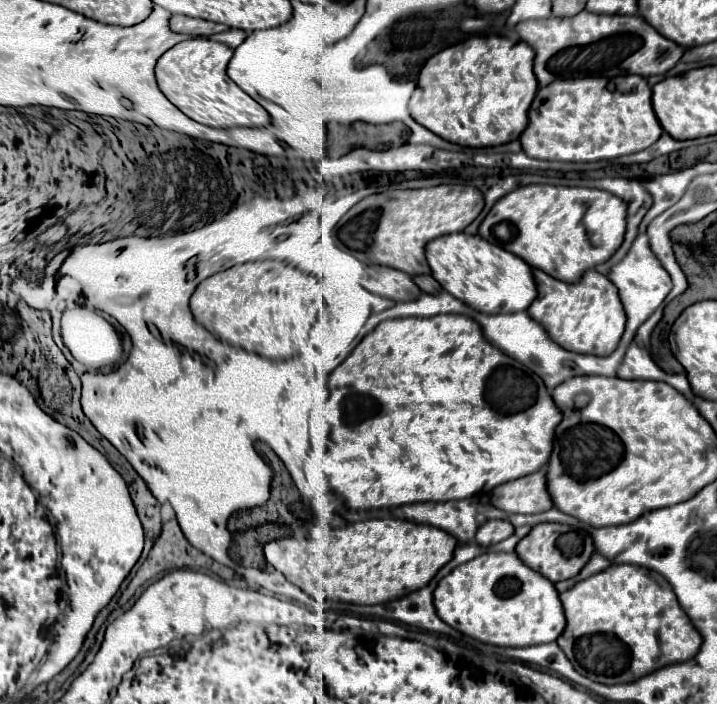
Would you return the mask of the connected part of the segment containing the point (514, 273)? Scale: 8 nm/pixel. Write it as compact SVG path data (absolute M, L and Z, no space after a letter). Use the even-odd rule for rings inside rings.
M452 233L438 237L426 245L426 257L434 279L456 299L482 313L514 313L526 311L536 299L536 283L532 267L518 255L488 243L480 235Z

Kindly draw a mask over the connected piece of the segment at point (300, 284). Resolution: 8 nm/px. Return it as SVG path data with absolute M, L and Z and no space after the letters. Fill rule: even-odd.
M282 261L234 265L204 279L190 299L196 321L210 333L230 345L270 359L288 359L298 353L300 345L308 341L318 307L322 305L318 279Z

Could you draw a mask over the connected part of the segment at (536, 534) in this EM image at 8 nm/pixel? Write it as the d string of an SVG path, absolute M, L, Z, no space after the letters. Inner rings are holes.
M540 523L540 525L534 525L530 533L524 539L520 539L520 543L516 545L518 557L528 567L548 577L552 583L574 577L594 555L592 537L586 535L582 551L574 557L566 557L556 545L562 533L566 531L562 531L560 523Z

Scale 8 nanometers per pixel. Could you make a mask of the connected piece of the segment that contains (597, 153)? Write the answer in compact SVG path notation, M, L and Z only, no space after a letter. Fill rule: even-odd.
M630 73L618 77L586 75L586 77L556 79L554 83L538 89L528 117L530 123L526 127L526 133L522 133L520 137L522 149L526 141L526 155L530 155L532 159L546 159L546 161L616 159L650 147L662 135L658 117L652 111L652 87L644 77Z

